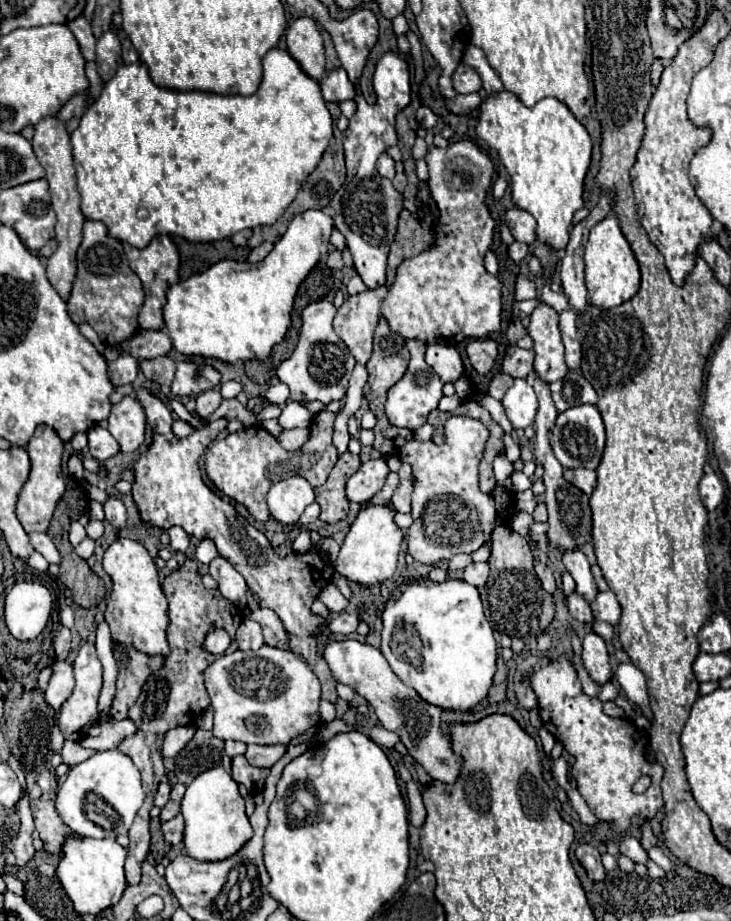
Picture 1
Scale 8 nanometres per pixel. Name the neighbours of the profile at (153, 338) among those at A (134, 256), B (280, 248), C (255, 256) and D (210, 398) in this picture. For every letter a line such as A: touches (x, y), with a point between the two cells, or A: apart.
A: touches (151, 330)
B: touches (169, 337)
C: apart
D: apart

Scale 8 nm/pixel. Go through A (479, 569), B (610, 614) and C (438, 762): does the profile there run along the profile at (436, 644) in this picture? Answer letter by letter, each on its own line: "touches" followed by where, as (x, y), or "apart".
A: touches (471, 584)
B: apart
C: touches (402, 681)

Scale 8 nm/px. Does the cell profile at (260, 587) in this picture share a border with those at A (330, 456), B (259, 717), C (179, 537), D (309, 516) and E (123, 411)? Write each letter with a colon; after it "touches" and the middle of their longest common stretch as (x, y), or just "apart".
A: touches (208, 445)
B: touches (308, 666)
C: touches (181, 527)
D: apart
E: touches (142, 406)

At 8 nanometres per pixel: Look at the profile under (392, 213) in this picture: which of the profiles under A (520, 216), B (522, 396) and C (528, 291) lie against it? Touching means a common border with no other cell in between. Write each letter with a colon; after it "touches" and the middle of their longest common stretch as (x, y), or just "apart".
A: apart
B: apart
C: apart

